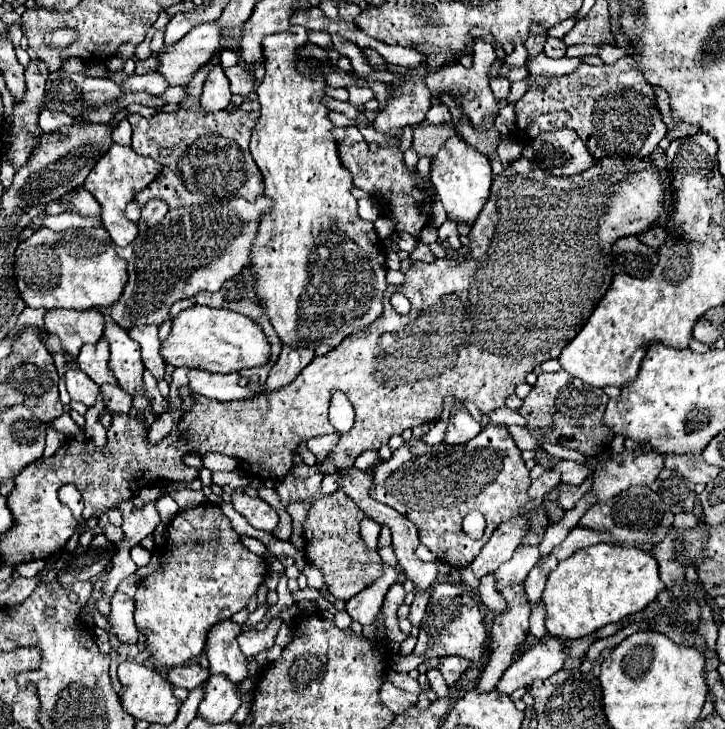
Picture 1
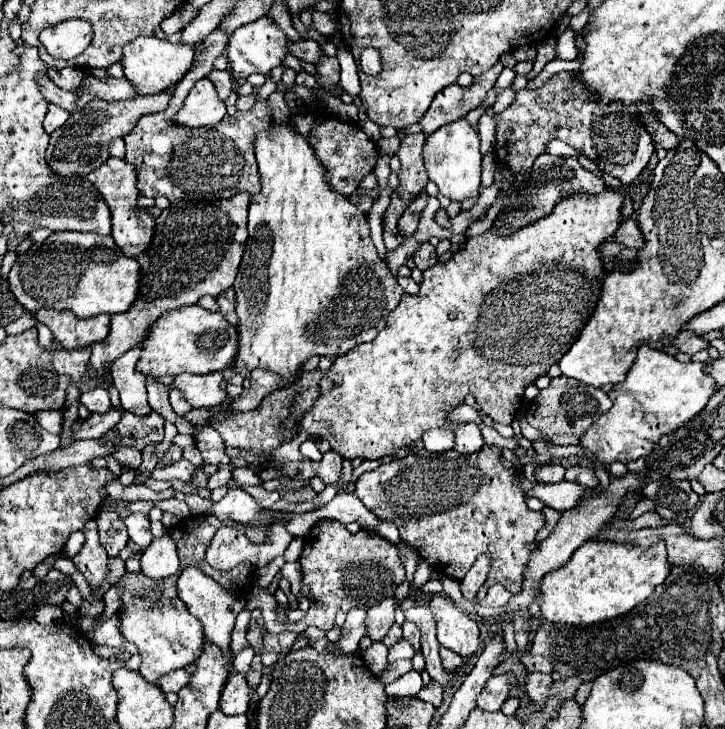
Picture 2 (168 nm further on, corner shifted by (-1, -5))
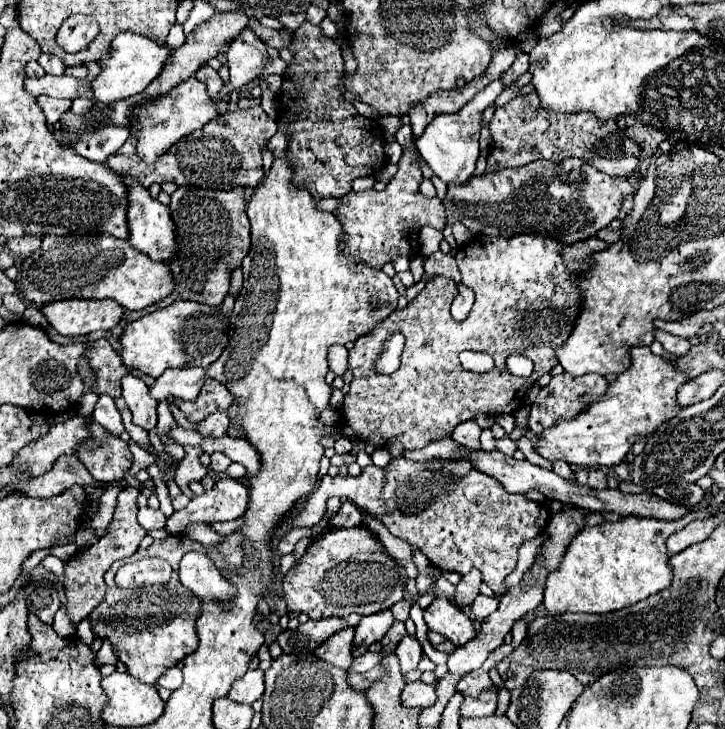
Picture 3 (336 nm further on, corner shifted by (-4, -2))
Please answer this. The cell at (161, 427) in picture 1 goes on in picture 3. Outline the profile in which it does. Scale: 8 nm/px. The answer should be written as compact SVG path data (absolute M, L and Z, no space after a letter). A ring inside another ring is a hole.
M130 486L124 488L118 494L118 506L116 506L114 518L112 518L110 526L106 528L106 532L100 536L100 540L88 548L78 550L78 554L72 560L68 560L64 566L64 592L66 592L66 600L68 600L66 608L68 608L68 618L74 626L78 622L82 622L92 612L92 608L96 608L100 604L100 600L104 600L104 594L106 594L104 574L112 566L112 562L134 554L140 546L140 540L148 534L136 520L136 512L138 512L136 496L138 494L140 494L138 488L130 488Z

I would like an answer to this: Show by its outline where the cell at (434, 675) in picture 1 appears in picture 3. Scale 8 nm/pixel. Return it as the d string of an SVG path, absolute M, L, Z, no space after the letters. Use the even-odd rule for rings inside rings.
M410 682L400 692L400 704L406 708L426 708L432 706L432 700L436 700L434 684L424 682Z

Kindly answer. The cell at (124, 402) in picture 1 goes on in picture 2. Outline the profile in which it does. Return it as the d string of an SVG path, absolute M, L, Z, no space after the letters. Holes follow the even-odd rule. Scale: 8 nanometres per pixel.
M111 407L107 413L97 413L87 421L79 421L73 425L75 439L101 439L109 429L113 429L123 417L123 407Z

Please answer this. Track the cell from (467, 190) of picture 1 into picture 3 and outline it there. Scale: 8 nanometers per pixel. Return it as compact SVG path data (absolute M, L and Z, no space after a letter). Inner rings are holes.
M494 80L484 90L480 90L458 114L440 114L436 116L424 130L424 134L416 140L416 148L426 164L440 176L446 184L464 184L476 168L478 160L478 138L482 128L482 112L494 104L496 96L504 90L500 80Z

